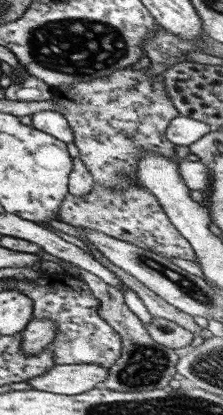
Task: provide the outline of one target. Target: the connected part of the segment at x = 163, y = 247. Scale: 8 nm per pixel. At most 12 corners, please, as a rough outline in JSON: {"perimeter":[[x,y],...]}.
{"perimeter":[[139,185],[67,192],[57,218],[141,249],[195,261]]}

